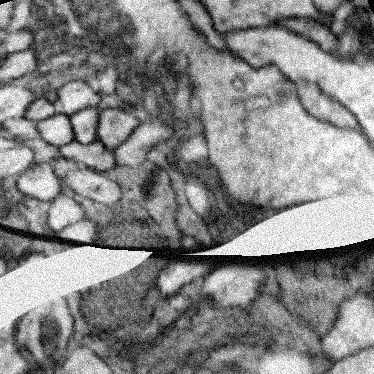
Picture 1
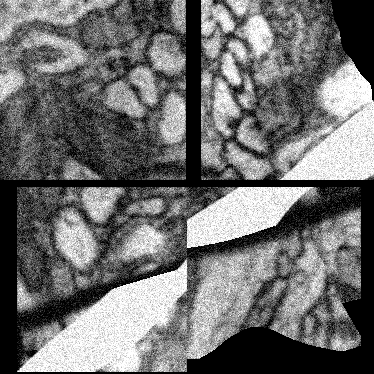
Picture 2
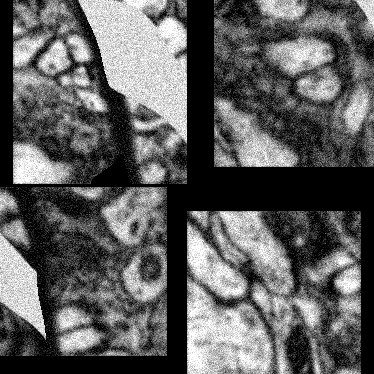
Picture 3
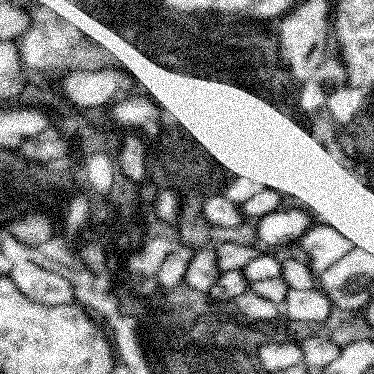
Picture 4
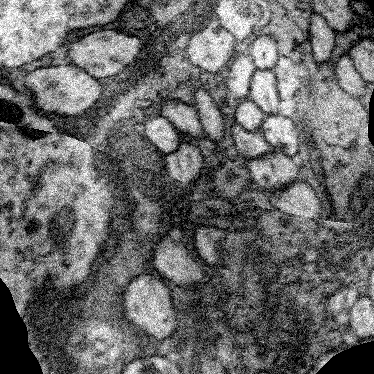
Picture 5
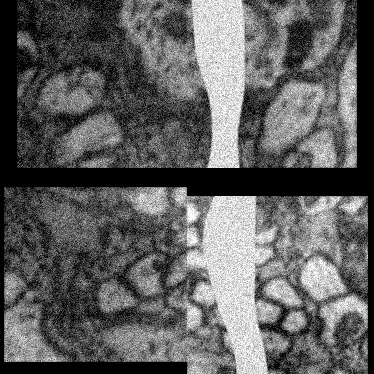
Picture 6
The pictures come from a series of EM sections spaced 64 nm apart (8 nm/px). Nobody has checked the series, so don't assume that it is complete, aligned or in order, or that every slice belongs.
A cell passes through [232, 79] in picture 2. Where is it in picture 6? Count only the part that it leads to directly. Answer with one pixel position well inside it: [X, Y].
[206, 294]

